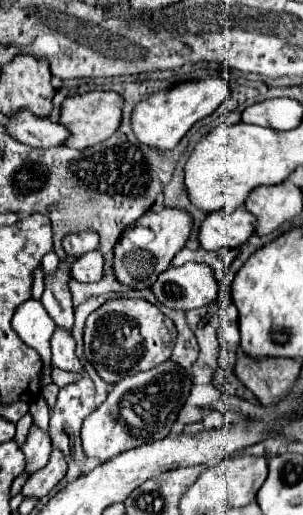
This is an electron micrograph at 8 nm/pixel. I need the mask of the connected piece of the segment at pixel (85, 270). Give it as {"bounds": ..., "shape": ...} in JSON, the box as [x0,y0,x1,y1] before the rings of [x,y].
{"bounds":[72,250,104,282],"shape":[[[98,250],[80,256],[72,264],[72,276],[80,282],[100,282],[104,276],[104,256]]]}

